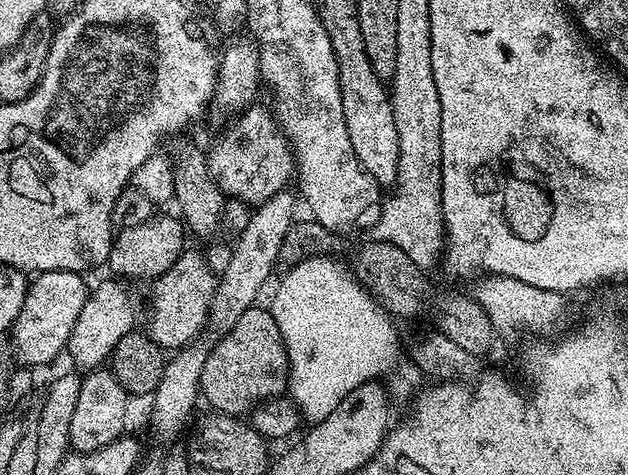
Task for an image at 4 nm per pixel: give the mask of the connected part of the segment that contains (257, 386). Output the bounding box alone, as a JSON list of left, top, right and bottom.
[200,306,289,415]

